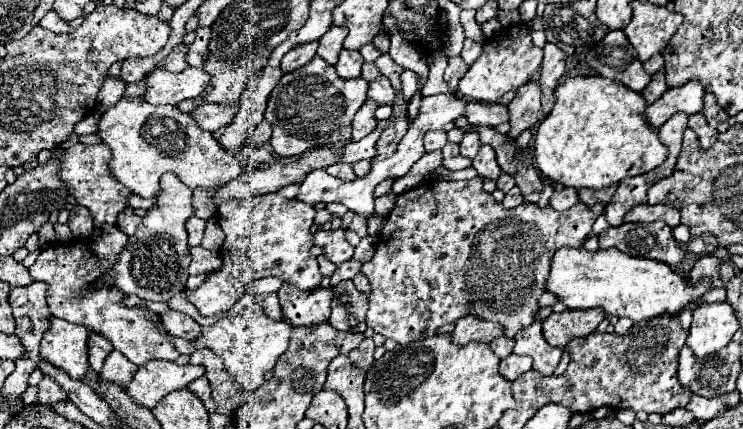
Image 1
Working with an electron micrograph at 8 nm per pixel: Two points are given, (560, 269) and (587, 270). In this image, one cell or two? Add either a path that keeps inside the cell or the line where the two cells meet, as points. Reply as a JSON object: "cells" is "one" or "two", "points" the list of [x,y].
{"cells":"one","points":[[573,273]]}

